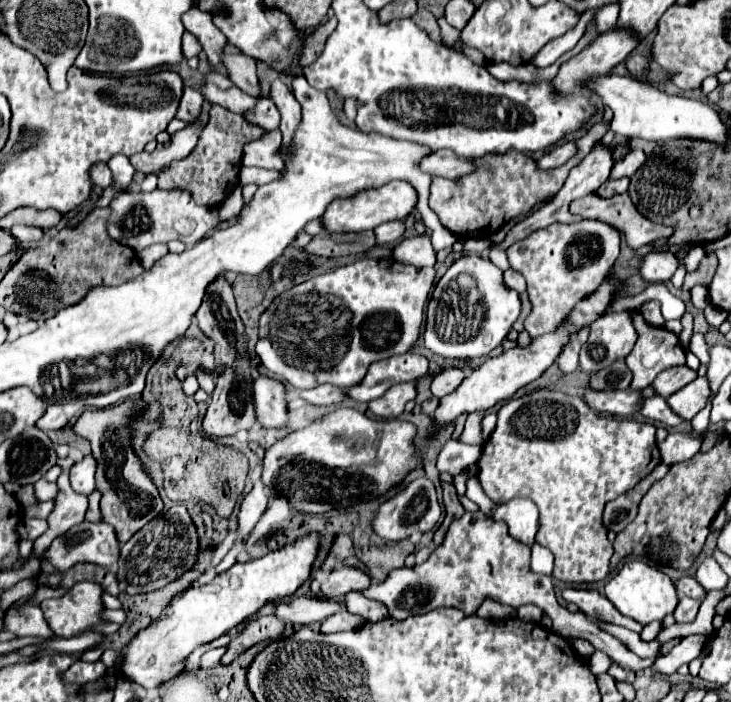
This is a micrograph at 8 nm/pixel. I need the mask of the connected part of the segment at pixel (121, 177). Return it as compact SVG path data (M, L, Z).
M113 155L107 164L113 175L113 184L105 189L105 193L96 202L95 206L99 208L109 206L109 201L117 197L117 193L125 193L135 175L135 169L125 155Z

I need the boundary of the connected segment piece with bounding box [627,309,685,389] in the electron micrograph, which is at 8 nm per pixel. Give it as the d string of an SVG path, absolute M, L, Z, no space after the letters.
M629 309L629 315L633 317L633 323L639 335L633 351L627 357L627 367L631 369L635 379L631 381L631 387L645 389L655 381L655 377L663 369L673 365L683 365L685 351L675 333L667 331L665 327L649 325L643 319L643 315L635 309Z

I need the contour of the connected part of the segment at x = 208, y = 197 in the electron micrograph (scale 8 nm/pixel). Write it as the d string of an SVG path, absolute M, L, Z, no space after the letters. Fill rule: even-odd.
M211 105L209 111L209 123L203 127L199 143L195 145L193 153L189 157L183 157L181 161L173 161L169 169L163 169L159 173L159 189L185 189L191 193L197 205L209 205L217 207L221 205L227 195L235 189L239 181L239 169L241 169L241 157L243 157L243 117L237 113L231 113L229 109L221 105Z

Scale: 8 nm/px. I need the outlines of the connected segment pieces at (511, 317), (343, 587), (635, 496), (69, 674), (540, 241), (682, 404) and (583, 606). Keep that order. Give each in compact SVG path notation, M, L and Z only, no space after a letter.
M479 255L461 257L433 289L427 305L425 347L445 359L475 359L489 355L507 337L519 313L519 293L505 285L499 267Z
M341 565L327 577L327 581L321 585L321 591L327 597L339 597L349 591L367 589L369 585L371 585L371 577L365 569L355 565Z
M665 463L657 465L653 469L653 473L647 475L645 479L641 479L629 493L617 497L615 501L609 501L609 505L605 507L605 513L603 513L603 523L613 531L623 531L635 519L637 507L639 507L643 495L649 491L649 487L653 483L657 483L661 477L667 475L669 467L671 465L665 465Z
M77 659L63 675L61 675L61 681L63 683L75 683L75 685L83 685L83 683L89 683L93 679L99 679L101 673L105 673L105 665L101 661L95 661L95 663L85 663L81 659Z
M581 221L569 225L553 223L545 229L537 229L507 249L511 267L527 279L533 311L525 319L525 329L531 337L553 333L553 329L567 319L567 313L605 281L619 257L619 243L621 235L615 227L603 221Z
M697 377L689 385L685 385L683 389L679 389L671 397L667 397L667 403L669 403L669 407L677 415L681 415L683 419L691 421L707 405L709 397L711 397L709 379L707 377Z
M565 589L563 597L571 603L575 603L591 619L623 625L637 633L641 631L641 625L637 621L633 621L629 617L621 617L621 613L617 613L617 609L613 609L613 605L609 605L609 601L605 601L605 595L595 589Z

